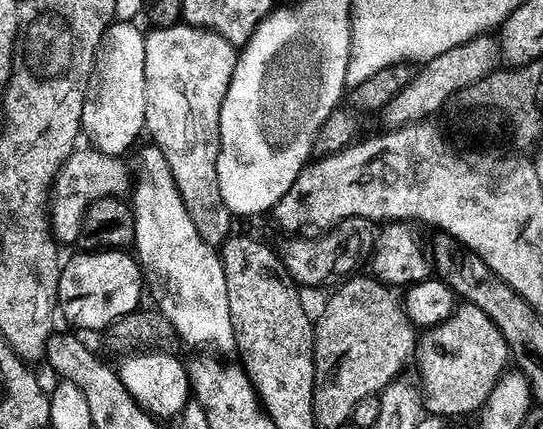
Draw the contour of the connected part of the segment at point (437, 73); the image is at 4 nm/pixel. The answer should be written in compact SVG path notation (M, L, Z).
M480 35L474 37L471 41L465 42L464 45L453 47L445 51L445 55L437 55L432 61L426 62L416 72L415 81L389 103L385 110L386 120L395 117L395 121L402 121L404 125L417 125L426 122L434 115L438 109L442 110L450 101L453 95L457 95L465 87L473 87L481 83L501 65L501 45L498 40L495 41L490 35Z

